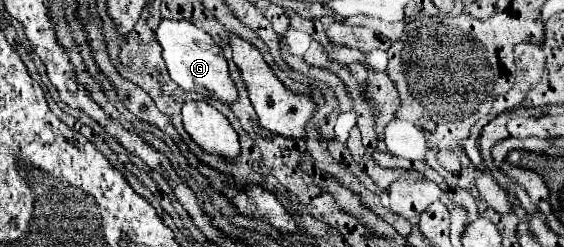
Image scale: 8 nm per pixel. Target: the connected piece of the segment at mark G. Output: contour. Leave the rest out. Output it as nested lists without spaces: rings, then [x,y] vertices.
[[[161,20],[155,30],[155,40],[161,46],[163,60],[167,64],[169,76],[177,82],[183,90],[199,92],[207,98],[215,98],[223,104],[233,104],[237,100],[237,88],[229,76],[227,60],[215,40],[203,32],[201,28],[193,26],[187,20]]]

